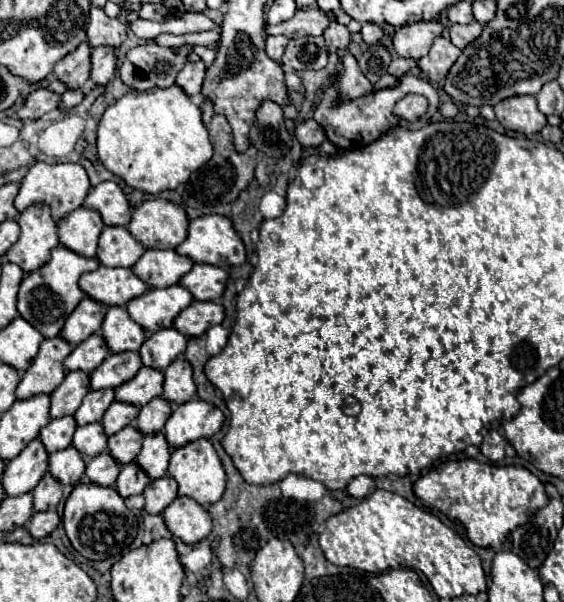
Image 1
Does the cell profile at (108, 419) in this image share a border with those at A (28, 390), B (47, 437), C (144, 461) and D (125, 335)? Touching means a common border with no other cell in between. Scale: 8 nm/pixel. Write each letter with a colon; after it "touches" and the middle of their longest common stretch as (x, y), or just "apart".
A: apart
B: apart
C: apart
D: apart

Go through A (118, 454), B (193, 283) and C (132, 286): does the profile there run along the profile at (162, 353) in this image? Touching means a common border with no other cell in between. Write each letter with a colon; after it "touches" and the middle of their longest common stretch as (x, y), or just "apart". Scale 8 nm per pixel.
A: apart
B: apart
C: apart

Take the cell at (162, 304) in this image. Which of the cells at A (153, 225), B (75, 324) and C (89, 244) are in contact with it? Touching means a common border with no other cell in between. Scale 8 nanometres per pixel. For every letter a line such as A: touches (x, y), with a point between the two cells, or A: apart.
A: apart
B: apart
C: apart

